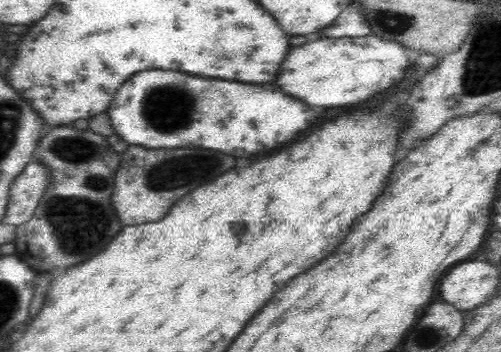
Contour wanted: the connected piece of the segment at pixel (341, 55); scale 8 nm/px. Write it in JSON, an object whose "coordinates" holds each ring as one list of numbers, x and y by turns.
{"coordinates":[[378,35,340,39,322,37,318,41,292,49,278,73,276,83,290,97,304,101,310,107,340,107,364,103,390,89,404,79,408,67,410,59,406,57,404,47,396,41,388,41]]}

